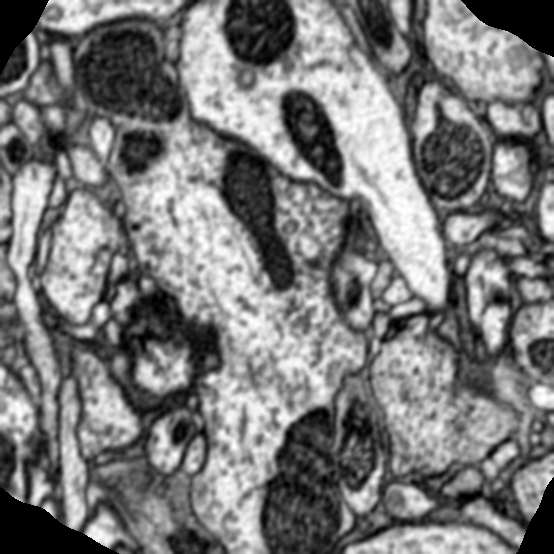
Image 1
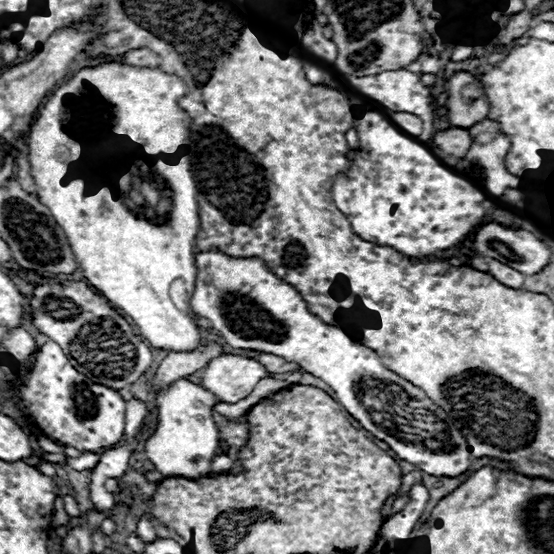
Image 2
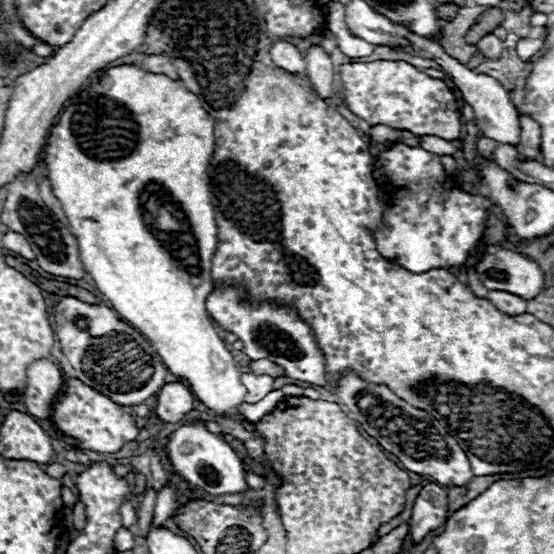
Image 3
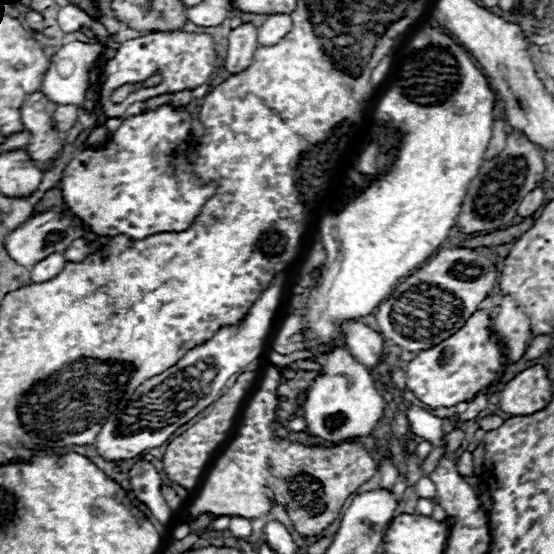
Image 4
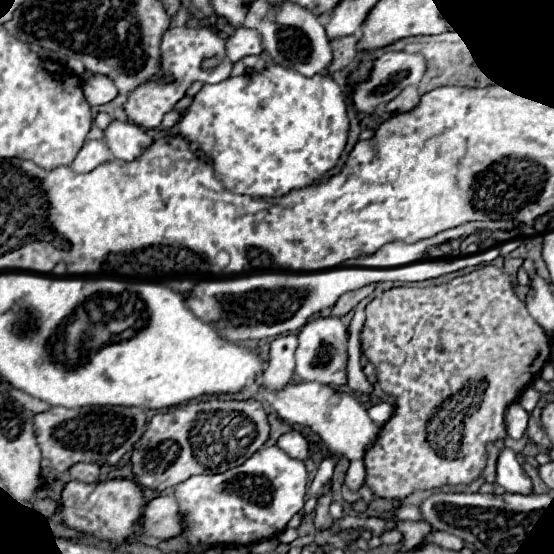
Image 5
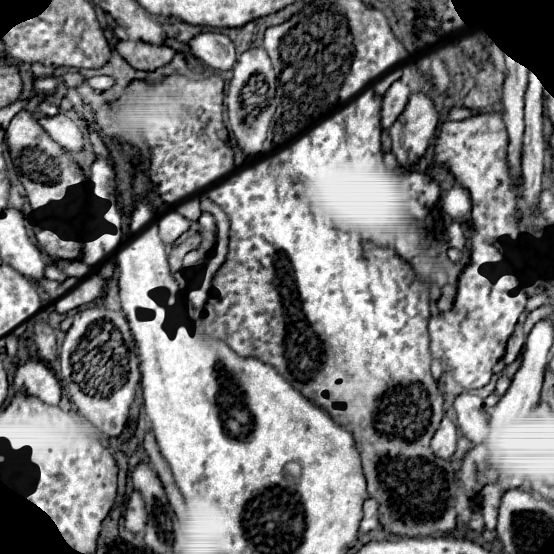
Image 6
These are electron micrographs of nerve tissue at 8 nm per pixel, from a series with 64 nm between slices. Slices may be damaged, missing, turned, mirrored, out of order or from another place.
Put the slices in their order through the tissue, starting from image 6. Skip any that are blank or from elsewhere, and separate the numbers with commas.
6, 1, 3, 4, 2, 5

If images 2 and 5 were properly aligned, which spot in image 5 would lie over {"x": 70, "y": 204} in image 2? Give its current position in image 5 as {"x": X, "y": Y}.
{"x": 85, "y": 385}

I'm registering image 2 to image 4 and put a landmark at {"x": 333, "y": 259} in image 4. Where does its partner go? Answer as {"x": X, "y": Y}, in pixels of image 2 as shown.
{"x": 183, "y": 300}

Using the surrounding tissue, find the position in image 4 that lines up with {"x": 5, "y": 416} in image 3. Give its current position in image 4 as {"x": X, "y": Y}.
{"x": 543, "y": 366}

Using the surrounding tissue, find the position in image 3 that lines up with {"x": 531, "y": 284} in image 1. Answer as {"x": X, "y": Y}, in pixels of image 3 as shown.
{"x": 180, "y": 495}

